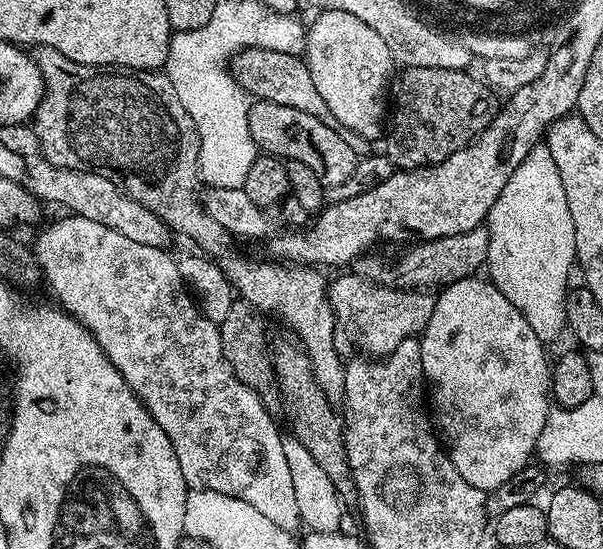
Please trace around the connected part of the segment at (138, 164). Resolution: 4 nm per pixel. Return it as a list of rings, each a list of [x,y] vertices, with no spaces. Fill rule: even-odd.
[[[51,46],[37,47],[32,57],[46,81],[42,102],[32,119],[41,157],[54,166],[63,166],[69,170],[91,170],[108,176],[108,180],[112,180],[137,202],[156,212],[156,216],[167,222],[175,235],[183,234],[184,237],[191,238],[199,246],[195,247],[203,255],[213,258],[226,273],[237,297],[241,301],[243,298],[246,306],[255,306],[266,316],[275,314],[286,325],[283,327],[305,346],[316,384],[320,384],[326,399],[335,404],[341,403],[346,397],[347,363],[342,362],[343,355],[334,341],[334,309],[330,303],[328,278],[322,275],[325,273],[321,269],[312,266],[279,264],[274,260],[257,262],[254,258],[245,258],[234,251],[235,236],[216,224],[216,220],[212,220],[202,204],[198,172],[198,129],[193,116],[186,111],[184,104],[180,104],[180,96],[176,96],[176,88],[172,88],[172,80],[168,80],[166,73],[78,64]]]

